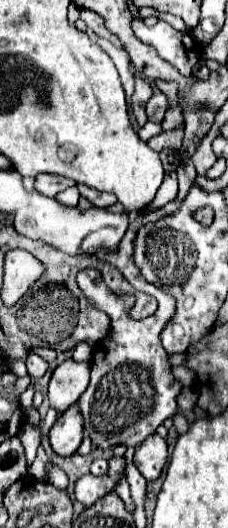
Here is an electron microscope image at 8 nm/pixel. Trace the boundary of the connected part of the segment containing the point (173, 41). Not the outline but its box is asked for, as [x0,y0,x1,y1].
[132,18,202,76]

